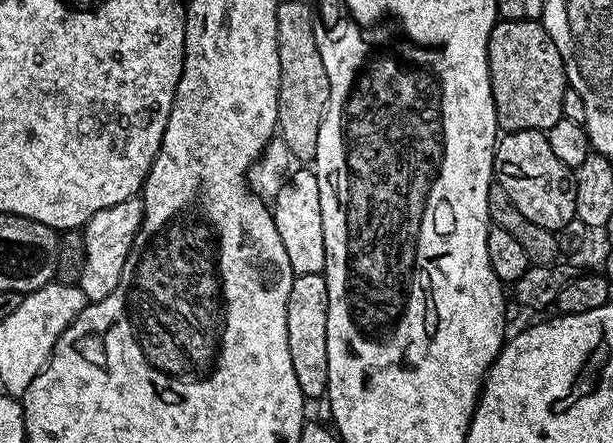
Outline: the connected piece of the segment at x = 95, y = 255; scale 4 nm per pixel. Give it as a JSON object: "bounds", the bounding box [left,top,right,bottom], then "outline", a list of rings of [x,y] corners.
{"bounds":[79,196,141,302],"outline":[[[140,196],[115,203],[115,207],[103,207],[83,227],[83,260],[79,274],[79,284],[86,302],[107,299],[123,275],[123,263],[133,246],[135,235],[141,226]]]}

